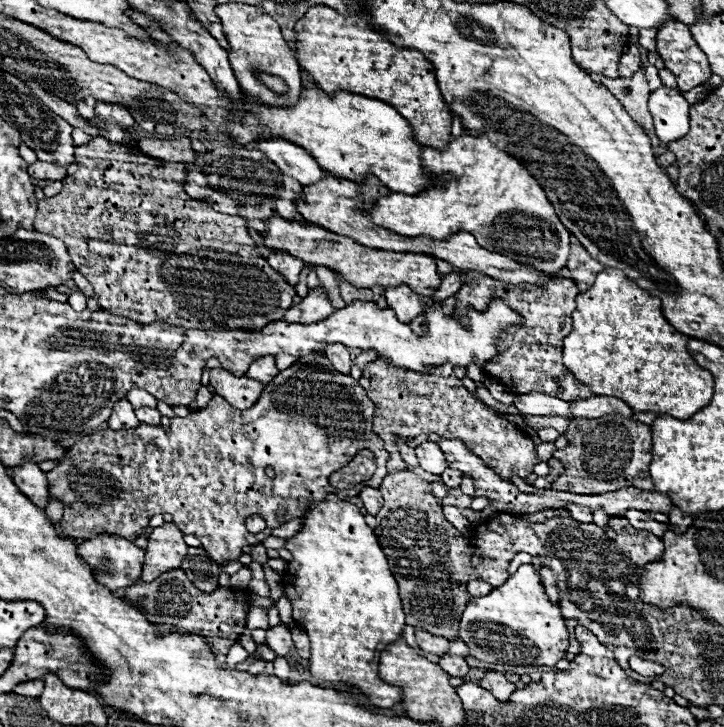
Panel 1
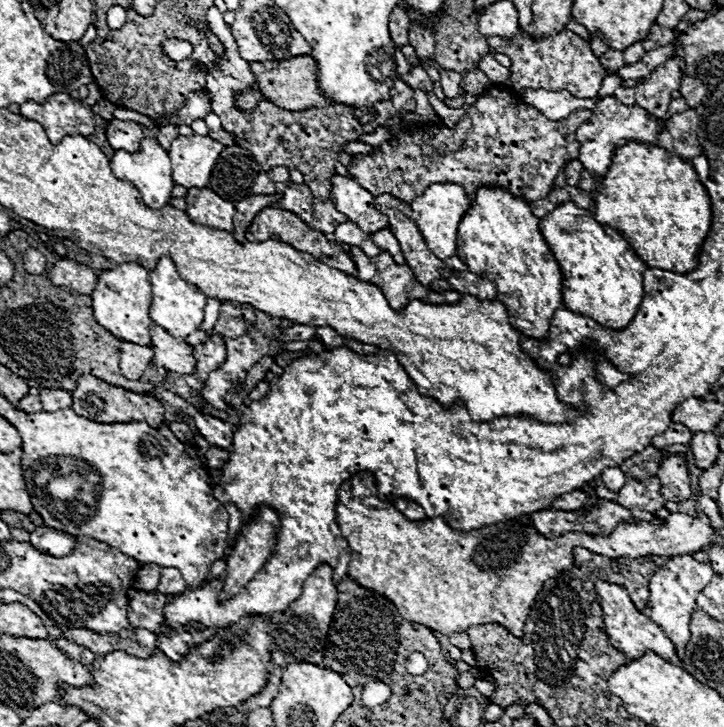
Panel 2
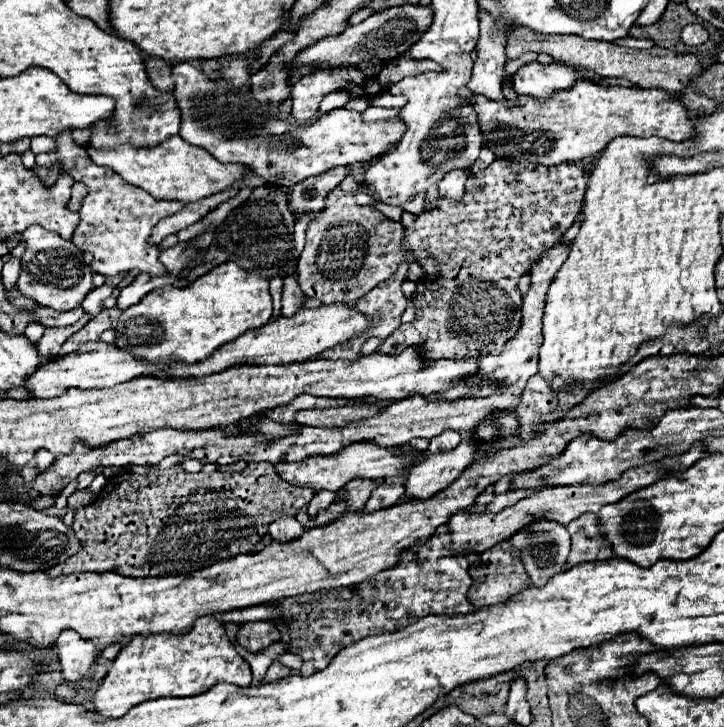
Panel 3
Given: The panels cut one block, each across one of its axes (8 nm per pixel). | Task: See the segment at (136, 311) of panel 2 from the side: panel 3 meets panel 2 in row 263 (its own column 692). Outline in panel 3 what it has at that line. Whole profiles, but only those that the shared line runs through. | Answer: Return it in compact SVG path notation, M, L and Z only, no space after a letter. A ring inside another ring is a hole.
M584 78L576 80L568 90L556 90L548 98L528 98L524 104L512 100L496 102L474 94L470 108L478 114L484 146L494 156L532 160L546 166L592 160L616 136L660 136L674 142L694 136L688 112L674 94L666 90L602 86Z

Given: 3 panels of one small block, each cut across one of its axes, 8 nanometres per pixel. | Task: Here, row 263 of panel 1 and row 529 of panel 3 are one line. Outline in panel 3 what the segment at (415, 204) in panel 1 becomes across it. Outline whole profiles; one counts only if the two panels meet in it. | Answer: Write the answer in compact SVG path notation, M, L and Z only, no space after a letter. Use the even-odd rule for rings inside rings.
M534 520L516 534L512 534L506 544L510 550L520 552L520 560L532 580L532 586L544 586L556 572L562 572L566 568L566 558L570 552L570 534L564 524L556 524L554 520Z

